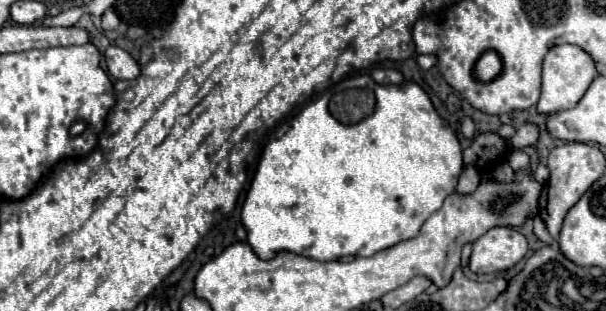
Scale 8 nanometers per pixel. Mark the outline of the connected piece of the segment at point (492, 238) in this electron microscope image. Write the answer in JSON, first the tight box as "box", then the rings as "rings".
{"box":[469,227,527,273],"rings":[[[493,227],[481,235],[469,259],[469,269],[475,273],[499,273],[511,269],[527,253],[527,239],[509,227]]]}

